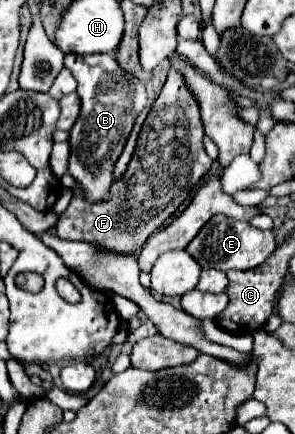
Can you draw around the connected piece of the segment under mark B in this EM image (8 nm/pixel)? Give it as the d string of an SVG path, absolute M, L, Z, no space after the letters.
M67 54L65 68L77 80L77 94L81 98L81 114L69 138L69 174L75 178L77 188L83 188L91 200L107 198L107 188L113 182L113 164L127 142L137 114L147 102L145 84L123 72L113 56L105 54Z

